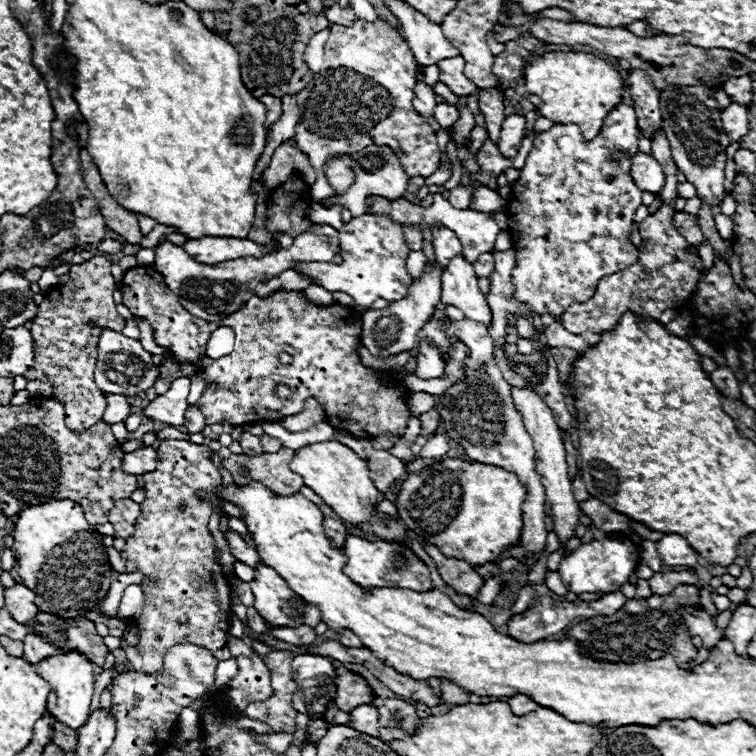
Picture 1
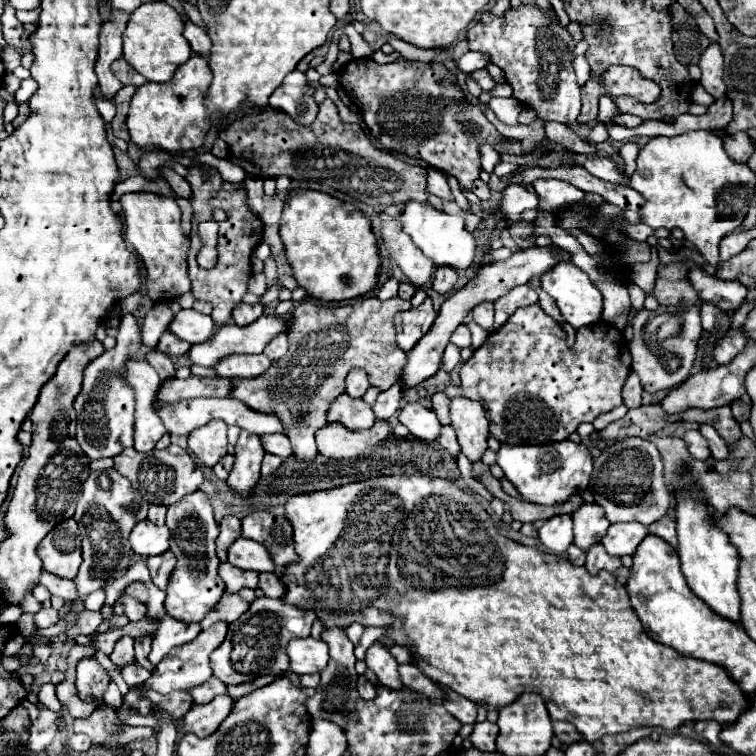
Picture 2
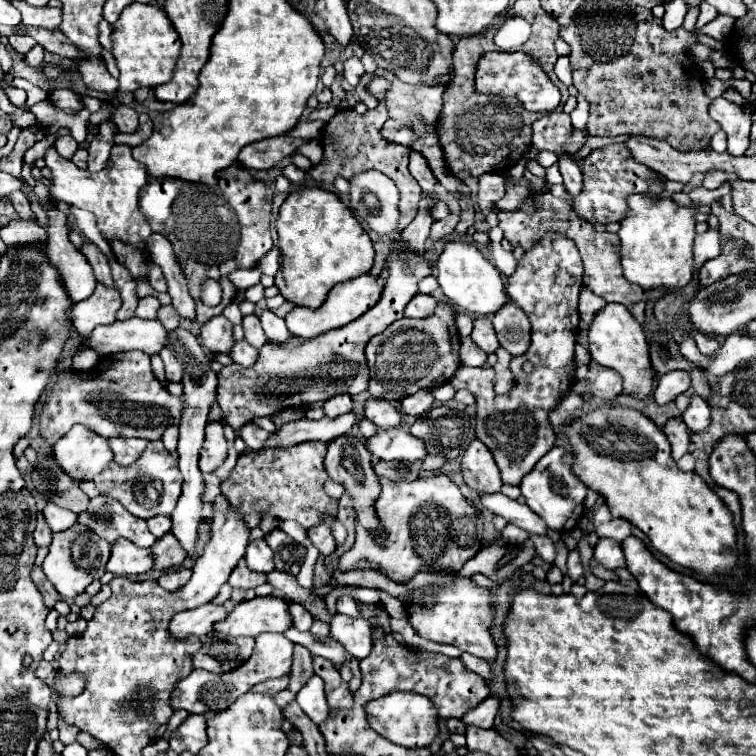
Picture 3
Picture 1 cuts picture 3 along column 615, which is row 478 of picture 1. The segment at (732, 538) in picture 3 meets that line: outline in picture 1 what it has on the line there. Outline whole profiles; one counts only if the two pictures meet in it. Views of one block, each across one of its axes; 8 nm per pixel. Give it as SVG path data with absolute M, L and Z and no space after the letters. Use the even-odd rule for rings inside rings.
M448 458L410 474L400 484L394 504L398 518L424 542L438 546L448 558L482 566L518 544L524 526L524 500L526 490L514 474L480 462L470 464L460 458Z

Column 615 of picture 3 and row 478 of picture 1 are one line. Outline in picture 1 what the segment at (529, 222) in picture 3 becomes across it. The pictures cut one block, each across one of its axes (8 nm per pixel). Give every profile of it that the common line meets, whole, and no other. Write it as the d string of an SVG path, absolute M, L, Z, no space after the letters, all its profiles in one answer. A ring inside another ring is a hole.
M228 448L218 450L220 464L232 474L238 486L248 486L250 482L260 482L270 492L280 496L290 496L300 492L304 486L302 476L290 470L290 462L294 450L282 448L274 454L260 454L260 456L244 456L232 454Z

